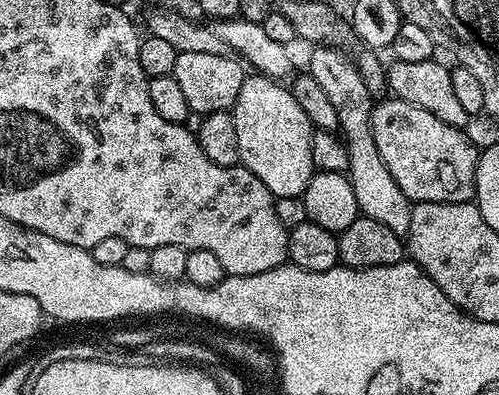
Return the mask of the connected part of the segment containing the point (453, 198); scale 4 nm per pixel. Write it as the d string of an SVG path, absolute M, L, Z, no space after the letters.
M394 95L379 100L374 102L371 112L373 140L389 174L408 200L412 203L471 201L475 196L475 172L480 150L475 149L466 132L449 127L449 123L441 123L437 115L429 115L429 111L421 111L421 107L413 107L413 103L405 103Z

